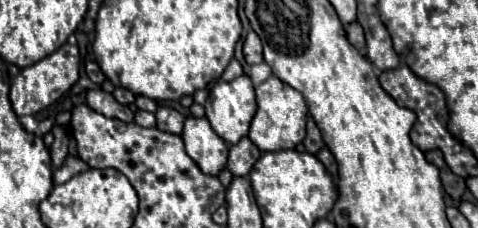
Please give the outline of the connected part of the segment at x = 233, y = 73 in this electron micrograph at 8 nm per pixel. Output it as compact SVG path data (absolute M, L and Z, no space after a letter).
M232 59L232 61L230 61L230 65L226 67L224 75L222 75L222 81L234 81L234 79L236 79L236 77L240 77L240 75L244 75L242 65L240 65L236 59Z

